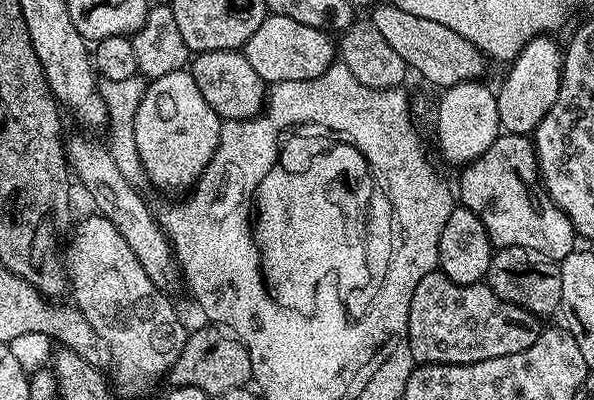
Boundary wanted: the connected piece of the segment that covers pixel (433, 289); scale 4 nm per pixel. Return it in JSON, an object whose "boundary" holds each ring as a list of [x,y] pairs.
{"boundary":[[[436,269],[429,272],[429,276],[424,276],[413,291],[413,304],[409,304],[409,348],[419,364],[473,364],[497,356],[513,356],[513,352],[525,352],[525,348],[537,340],[541,329],[539,322],[540,315],[501,300],[483,282],[462,286]]]}

